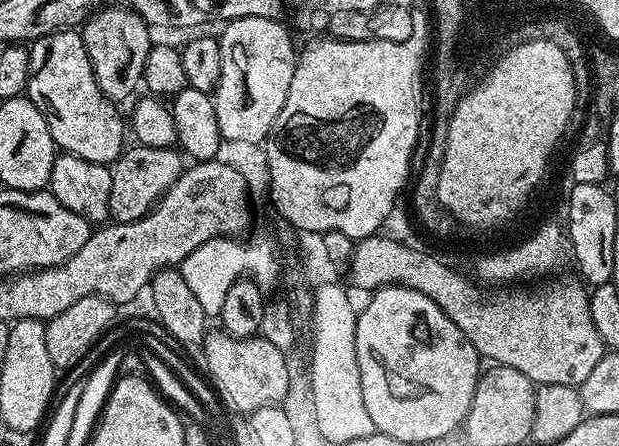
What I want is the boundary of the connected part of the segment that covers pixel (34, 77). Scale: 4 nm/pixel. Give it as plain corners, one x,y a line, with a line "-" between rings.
75,29
60,30
31,43
30,76
26,96
46,116
50,136
63,153
82,156
101,164
112,164
126,149
126,122
120,119
117,103
111,102
94,80
86,44

